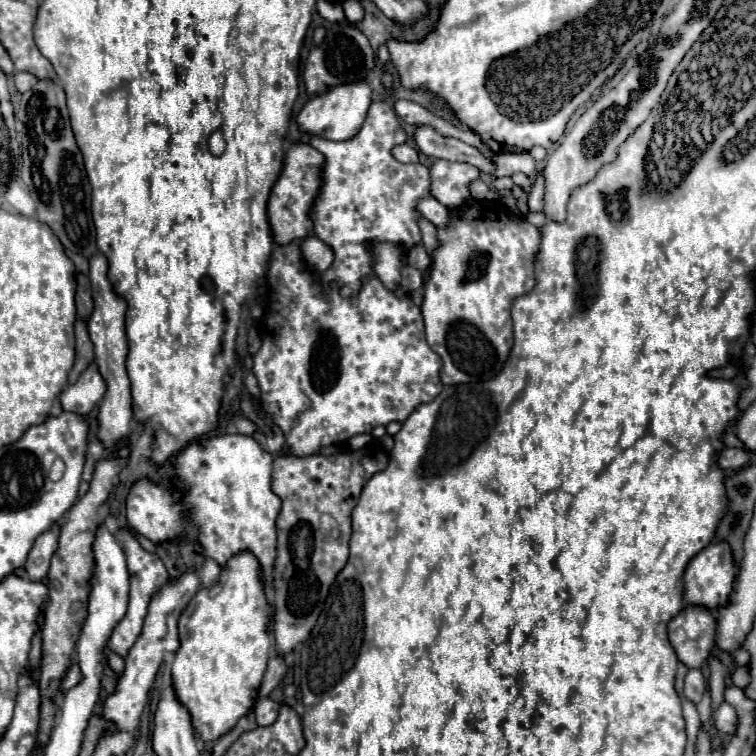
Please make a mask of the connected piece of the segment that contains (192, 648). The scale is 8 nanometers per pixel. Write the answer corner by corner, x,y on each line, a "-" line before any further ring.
248,551
234,555
220,571
218,583
212,589
200,589
184,609
178,621
180,649
176,651
176,659
172,663
172,687
176,699
188,709
192,725
196,725
196,733
200,733
204,743
212,743
224,733
232,731
240,717
244,717
254,707
272,651
272,635
266,631
268,621
270,603
264,593
260,565

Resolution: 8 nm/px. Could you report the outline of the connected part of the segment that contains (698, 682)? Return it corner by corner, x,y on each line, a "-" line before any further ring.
690,669
684,681
684,697
692,703
698,703
702,699
702,693
706,689
706,681
702,677
700,669

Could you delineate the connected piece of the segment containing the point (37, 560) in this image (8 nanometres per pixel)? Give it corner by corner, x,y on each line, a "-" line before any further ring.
54,525
48,533
40,535
28,553
28,561
24,563
26,577
30,581
42,581
48,573
52,553
56,551
56,541
58,541
58,525

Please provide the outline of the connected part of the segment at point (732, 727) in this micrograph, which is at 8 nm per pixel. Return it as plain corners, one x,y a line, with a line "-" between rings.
722,703
716,711
716,727
718,727
718,733
720,737
716,739
716,745
720,745
720,739
724,735
730,735
736,731
736,725
738,725
738,715
736,711
732,709
730,703

